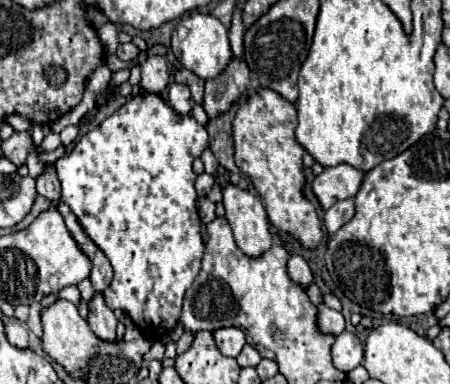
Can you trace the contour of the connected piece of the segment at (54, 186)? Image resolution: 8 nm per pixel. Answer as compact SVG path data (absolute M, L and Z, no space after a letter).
M48 163L46 169L44 169L44 173L36 179L36 189L38 189L38 193L40 193L41 196L51 201L60 201L60 187L60 181L58 181L58 177L56 177L56 167L54 167L54 163Z

